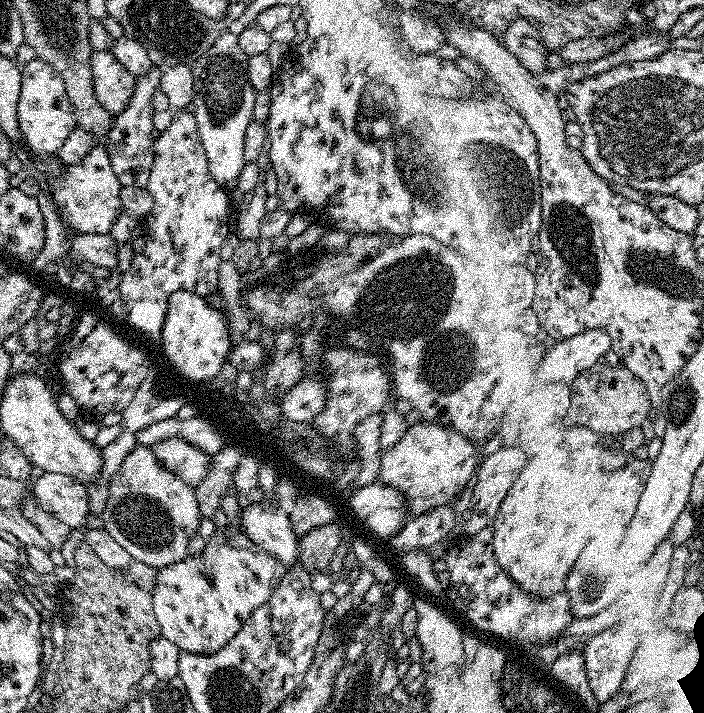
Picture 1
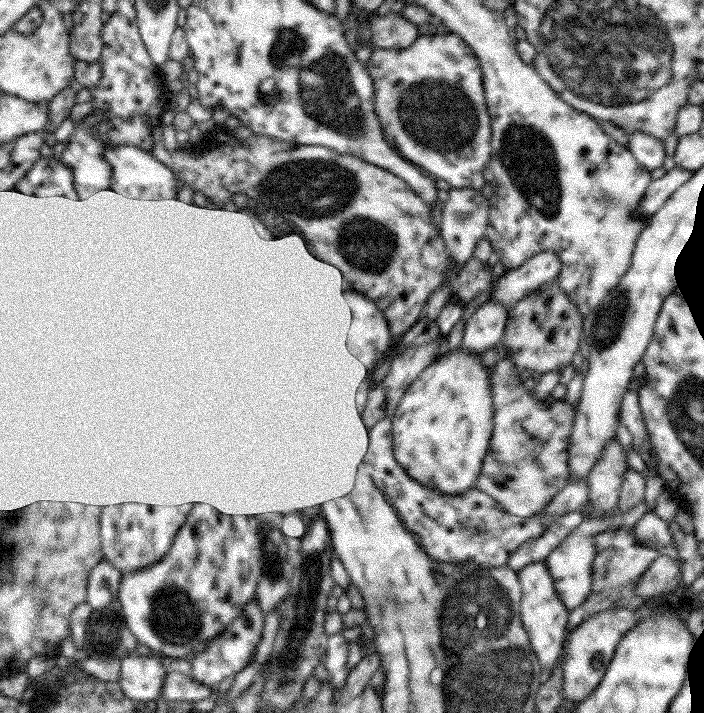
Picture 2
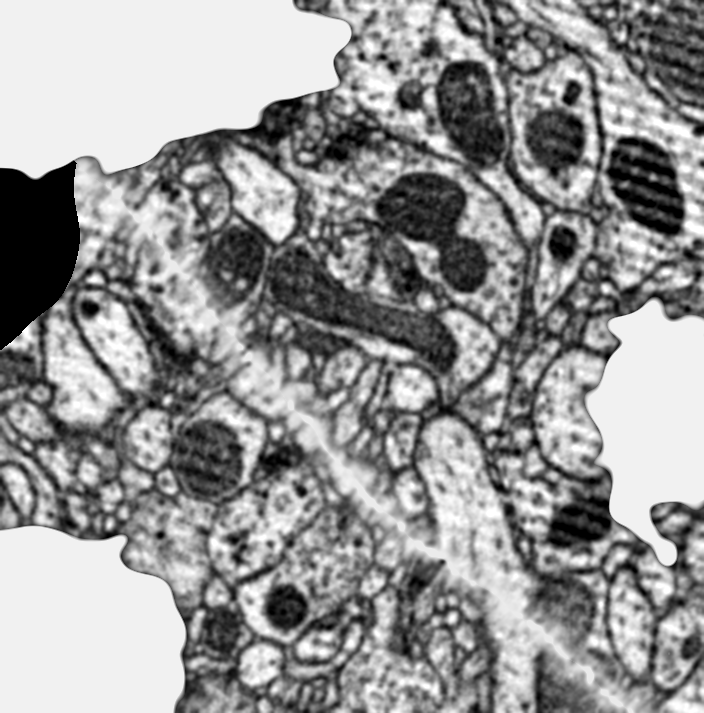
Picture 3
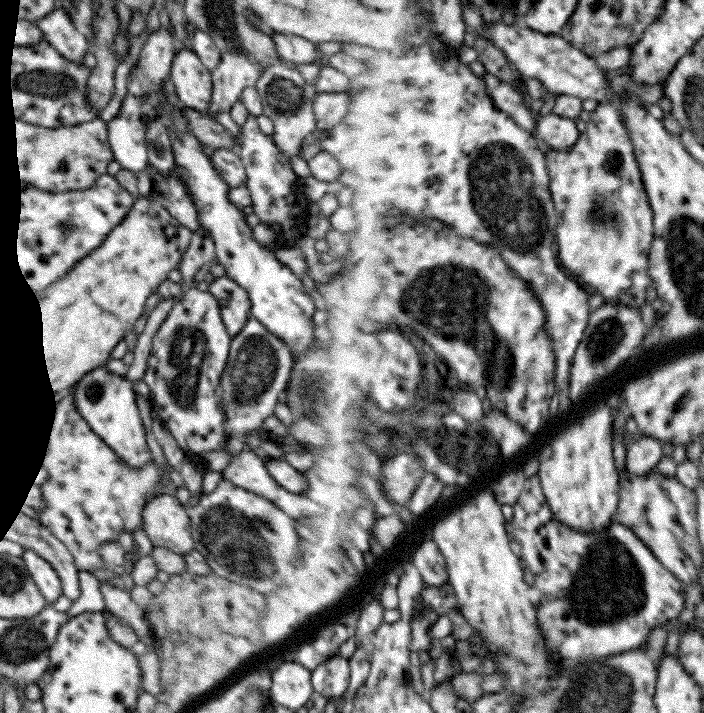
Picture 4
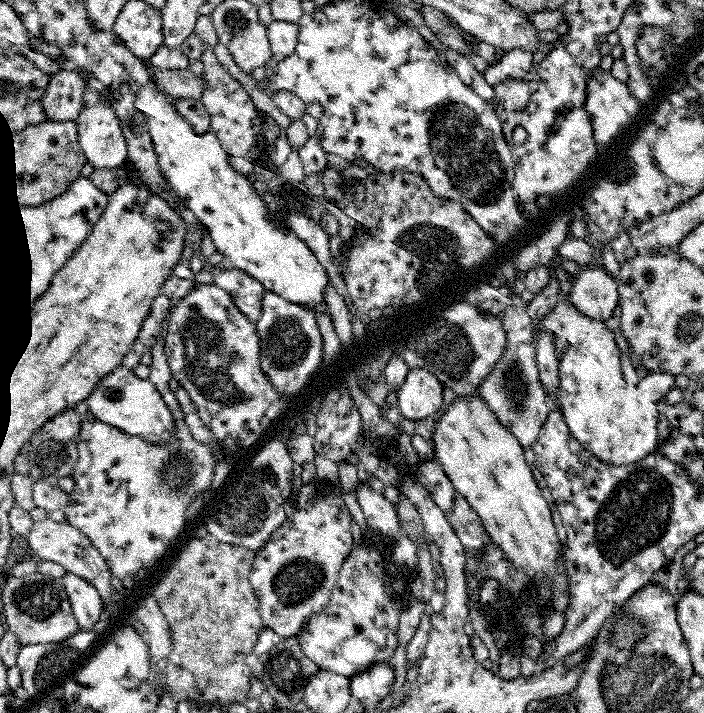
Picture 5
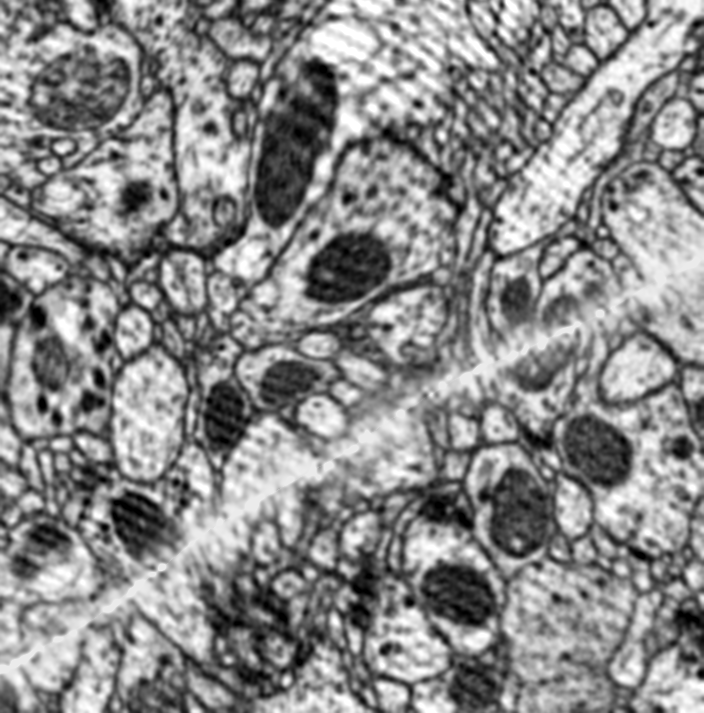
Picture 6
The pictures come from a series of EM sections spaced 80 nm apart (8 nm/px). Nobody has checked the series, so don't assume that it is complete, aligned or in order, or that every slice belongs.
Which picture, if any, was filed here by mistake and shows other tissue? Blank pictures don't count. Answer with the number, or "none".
none

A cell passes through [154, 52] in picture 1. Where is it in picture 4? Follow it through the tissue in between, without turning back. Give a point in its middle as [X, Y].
[212, 2]

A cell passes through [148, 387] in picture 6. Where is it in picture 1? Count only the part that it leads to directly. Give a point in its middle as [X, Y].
[542, 515]

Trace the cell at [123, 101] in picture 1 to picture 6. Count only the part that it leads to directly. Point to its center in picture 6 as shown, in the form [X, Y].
[604, 30]

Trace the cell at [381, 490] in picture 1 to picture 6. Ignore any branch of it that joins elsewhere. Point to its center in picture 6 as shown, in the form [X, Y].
[321, 416]

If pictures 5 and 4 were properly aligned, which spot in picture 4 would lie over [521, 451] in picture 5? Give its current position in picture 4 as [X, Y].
[505, 515]

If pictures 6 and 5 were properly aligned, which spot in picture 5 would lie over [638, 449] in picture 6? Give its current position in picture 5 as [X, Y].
[132, 478]

